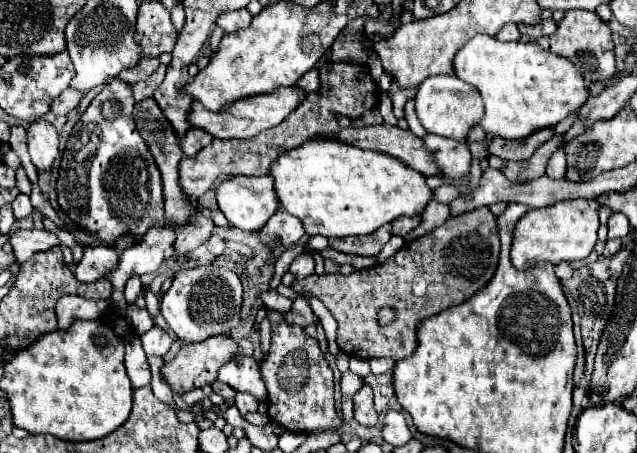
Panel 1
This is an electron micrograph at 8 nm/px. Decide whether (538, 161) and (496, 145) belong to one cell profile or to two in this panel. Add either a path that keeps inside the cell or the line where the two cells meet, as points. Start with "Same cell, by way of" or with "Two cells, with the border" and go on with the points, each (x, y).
Two cells, with the border (506, 162), (528, 160), (539, 146), (542, 146), (554, 135)

